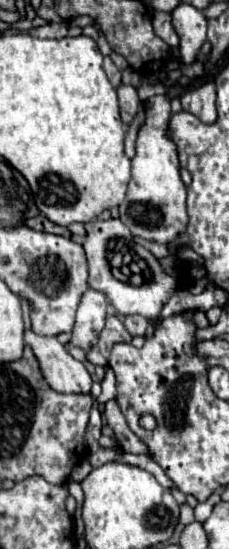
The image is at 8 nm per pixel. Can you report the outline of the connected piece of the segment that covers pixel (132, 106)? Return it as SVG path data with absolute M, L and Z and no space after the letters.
M121 85L117 89L117 97L119 97L119 107L121 107L121 119L123 123L131 123L137 107L139 107L139 97L137 97L137 89L131 85Z

